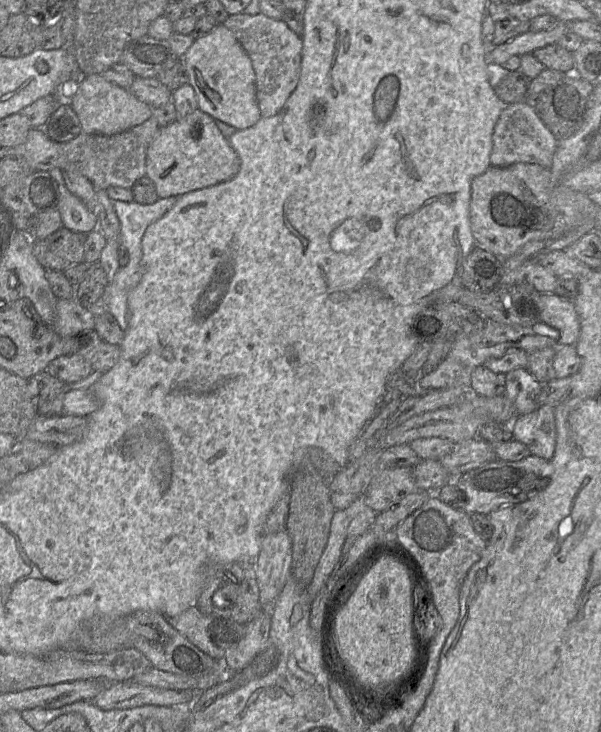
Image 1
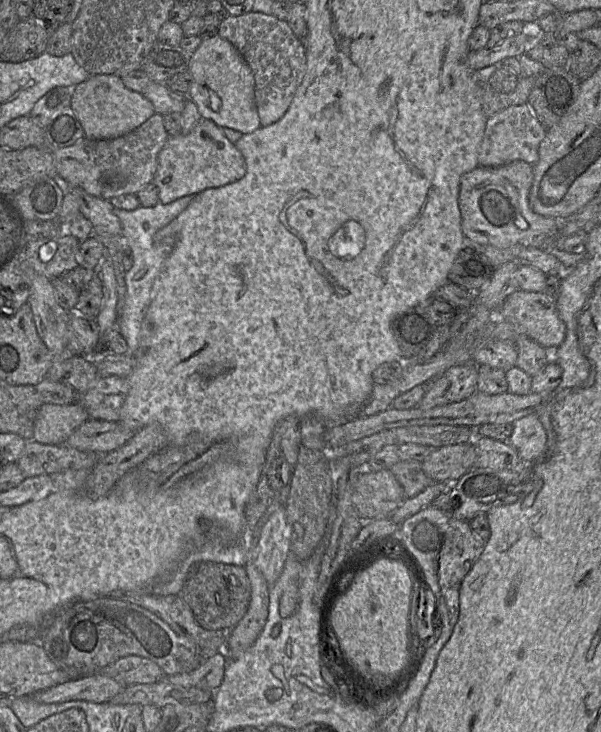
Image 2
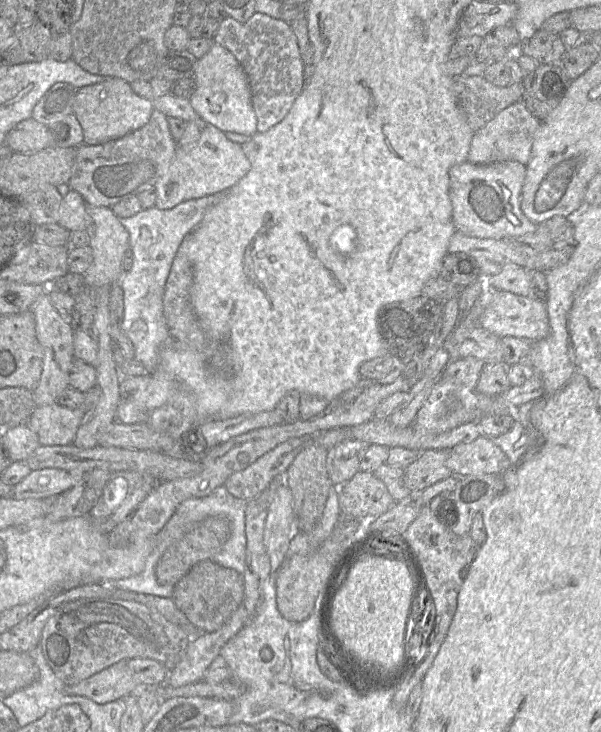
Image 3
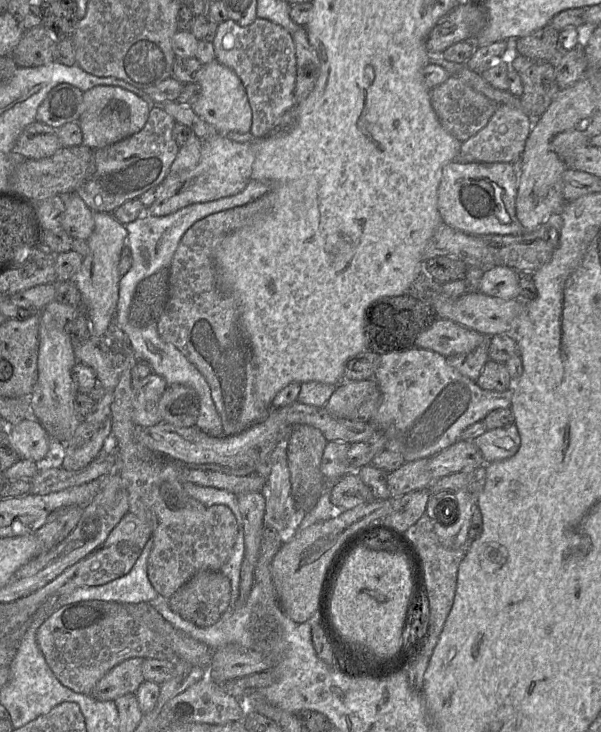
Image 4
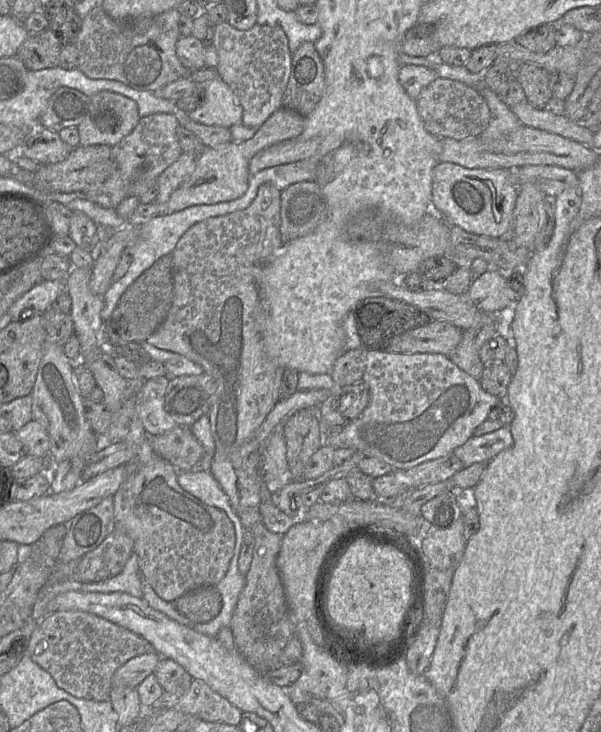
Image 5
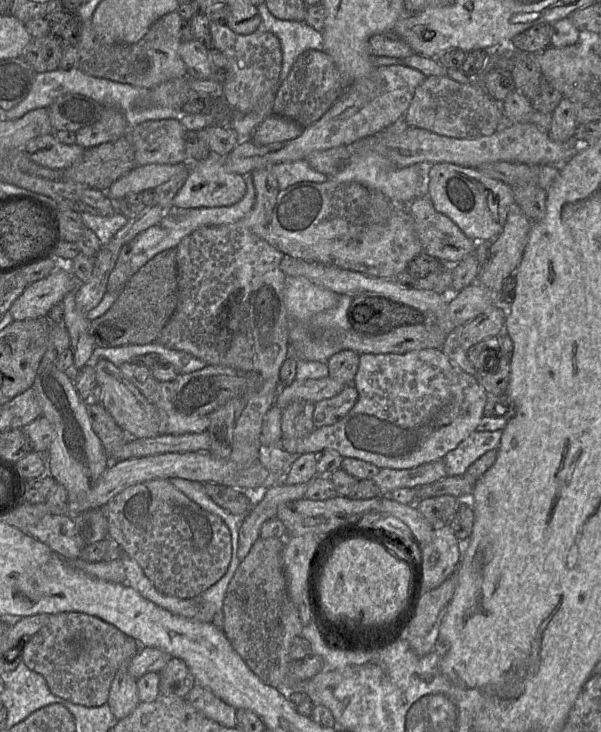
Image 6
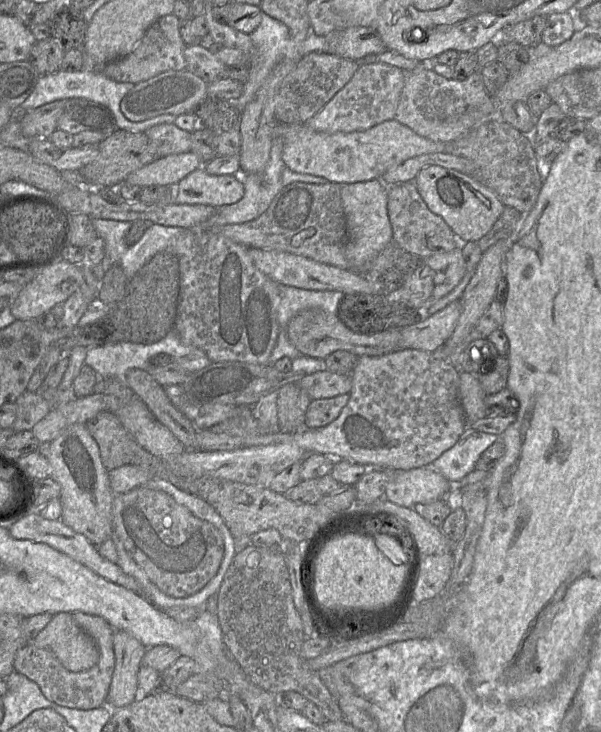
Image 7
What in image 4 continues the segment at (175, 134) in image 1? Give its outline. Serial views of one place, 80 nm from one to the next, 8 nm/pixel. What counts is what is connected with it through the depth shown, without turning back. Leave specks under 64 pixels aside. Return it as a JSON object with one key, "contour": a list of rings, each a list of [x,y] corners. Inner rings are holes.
{"contour":[[[219,133],[202,140],[201,155],[197,165],[179,173],[170,173],[157,186],[154,202],[144,213],[153,216],[169,215],[193,203],[218,200],[241,192],[248,184],[257,151],[257,140],[239,143]]]}

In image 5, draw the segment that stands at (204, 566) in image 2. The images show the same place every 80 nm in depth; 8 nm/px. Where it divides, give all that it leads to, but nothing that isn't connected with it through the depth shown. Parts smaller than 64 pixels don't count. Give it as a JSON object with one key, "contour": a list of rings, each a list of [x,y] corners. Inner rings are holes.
{"contour":[[[215,585],[202,586],[173,601],[176,609],[195,624],[213,620],[222,609],[222,597]]]}

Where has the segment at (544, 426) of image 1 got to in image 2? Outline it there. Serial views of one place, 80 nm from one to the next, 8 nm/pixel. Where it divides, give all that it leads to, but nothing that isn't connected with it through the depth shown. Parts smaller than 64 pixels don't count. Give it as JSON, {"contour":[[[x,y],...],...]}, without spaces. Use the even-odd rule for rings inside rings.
{"contour":[[[531,414],[515,421],[508,443],[516,449],[522,462],[538,460],[547,448],[547,433],[539,416]]]}

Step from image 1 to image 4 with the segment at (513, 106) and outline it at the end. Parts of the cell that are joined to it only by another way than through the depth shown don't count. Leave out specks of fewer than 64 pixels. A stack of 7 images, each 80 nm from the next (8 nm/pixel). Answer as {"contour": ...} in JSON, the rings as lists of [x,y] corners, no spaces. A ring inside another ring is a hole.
{"contour":[[[500,104],[489,122],[475,135],[462,142],[459,154],[460,162],[518,164],[523,155],[526,141],[531,133],[534,120],[521,109]]]}

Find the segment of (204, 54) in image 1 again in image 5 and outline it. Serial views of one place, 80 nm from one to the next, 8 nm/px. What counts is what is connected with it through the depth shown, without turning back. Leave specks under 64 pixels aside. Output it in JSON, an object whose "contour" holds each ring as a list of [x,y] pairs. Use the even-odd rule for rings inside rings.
{"contour":[[[221,77],[205,82],[203,88],[205,91],[204,104],[188,113],[193,121],[225,128],[242,123],[243,108]]]}

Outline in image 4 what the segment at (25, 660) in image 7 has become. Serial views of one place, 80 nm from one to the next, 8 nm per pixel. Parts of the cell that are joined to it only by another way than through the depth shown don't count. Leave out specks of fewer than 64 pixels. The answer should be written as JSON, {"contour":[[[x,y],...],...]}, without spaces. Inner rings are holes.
{"contour":[[[87,600],[61,607],[50,615],[37,629],[36,641],[48,666],[70,690],[90,695],[96,683],[113,667],[131,658],[176,661],[173,649],[149,627],[160,615],[150,603],[118,603],[102,600]]]}

